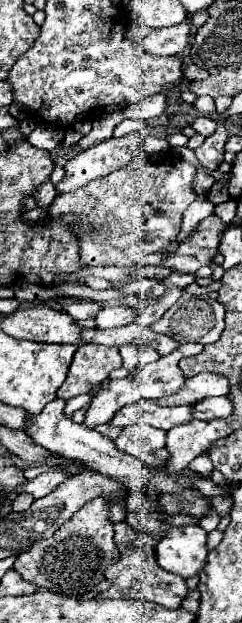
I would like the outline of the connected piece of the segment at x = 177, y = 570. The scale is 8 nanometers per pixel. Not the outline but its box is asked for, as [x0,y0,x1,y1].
[156,526,208,578]

